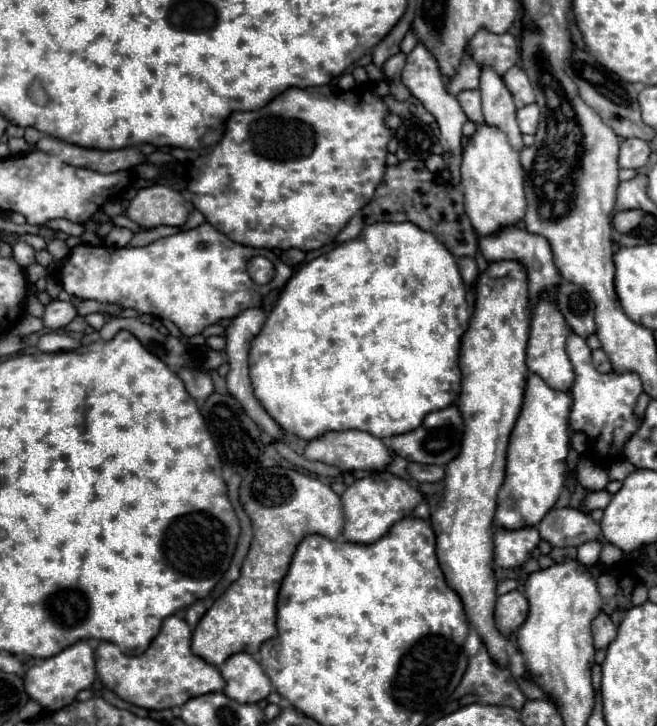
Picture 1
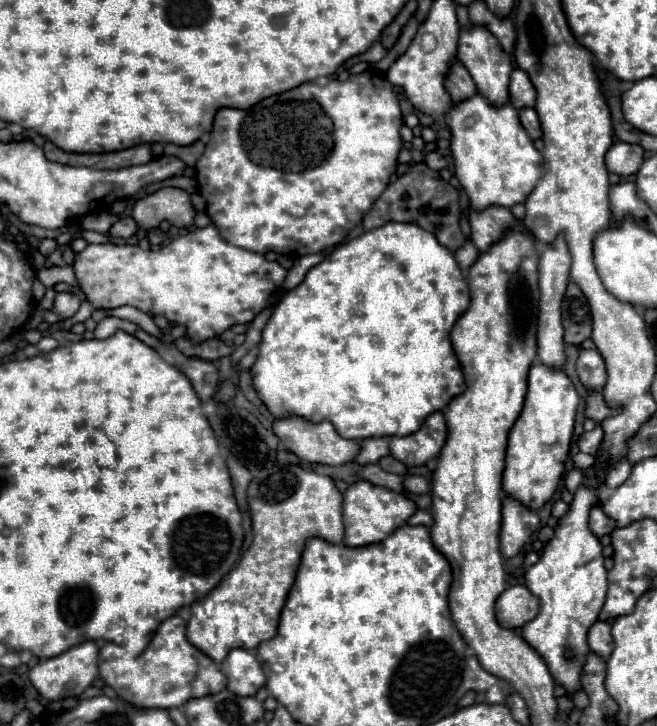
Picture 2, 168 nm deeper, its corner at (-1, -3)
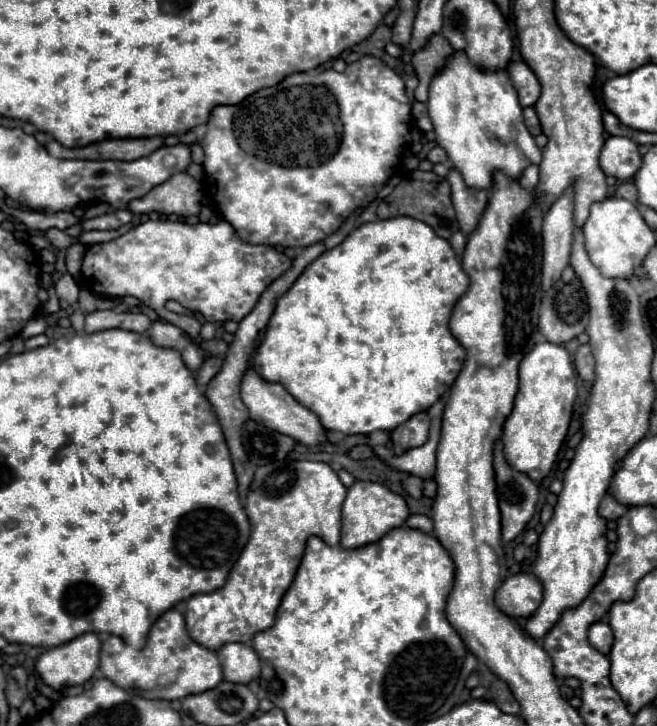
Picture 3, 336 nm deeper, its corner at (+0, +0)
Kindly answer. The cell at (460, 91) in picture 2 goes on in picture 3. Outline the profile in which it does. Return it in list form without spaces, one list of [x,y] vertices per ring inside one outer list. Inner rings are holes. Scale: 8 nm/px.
[[[440,33],[432,35],[422,49],[412,53],[412,67],[420,79],[414,91],[416,101],[420,103],[428,101],[428,83],[452,53],[454,53],[452,45]]]

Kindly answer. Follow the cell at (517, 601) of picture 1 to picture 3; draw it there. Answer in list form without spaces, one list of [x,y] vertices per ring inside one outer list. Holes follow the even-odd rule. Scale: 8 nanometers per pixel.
[[[532,573],[508,577],[496,591],[496,605],[510,617],[530,617],[542,603],[542,583]]]

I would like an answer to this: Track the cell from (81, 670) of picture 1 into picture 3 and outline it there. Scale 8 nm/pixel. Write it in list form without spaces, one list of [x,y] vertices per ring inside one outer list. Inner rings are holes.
[[[84,633],[40,655],[36,661],[36,671],[46,685],[60,691],[62,687],[86,683],[98,667],[98,655],[100,655],[98,635]]]

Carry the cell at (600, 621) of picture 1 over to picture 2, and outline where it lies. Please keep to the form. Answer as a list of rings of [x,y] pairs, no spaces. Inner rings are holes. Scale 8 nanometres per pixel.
[[[595,622],[589,630],[587,636],[587,644],[591,648],[591,652],[599,654],[599,656],[609,656],[613,650],[613,640],[611,640],[611,626],[607,622]]]

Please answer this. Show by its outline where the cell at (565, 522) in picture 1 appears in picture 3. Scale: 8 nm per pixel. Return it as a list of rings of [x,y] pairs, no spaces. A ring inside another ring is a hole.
[[[608,493],[606,497],[604,497],[604,501],[602,501],[602,505],[600,505],[600,515],[604,517],[604,519],[618,519],[618,517],[622,517],[622,513],[626,513],[626,505],[622,505],[622,503],[618,503],[614,497],[612,497],[612,493]]]

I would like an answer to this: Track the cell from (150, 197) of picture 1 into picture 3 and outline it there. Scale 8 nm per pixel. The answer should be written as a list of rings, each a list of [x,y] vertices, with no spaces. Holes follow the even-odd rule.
[[[176,173],[170,181],[156,185],[142,199],[134,199],[128,203],[128,209],[136,215],[140,213],[164,213],[164,215],[198,215],[202,199],[200,183],[188,173]]]

